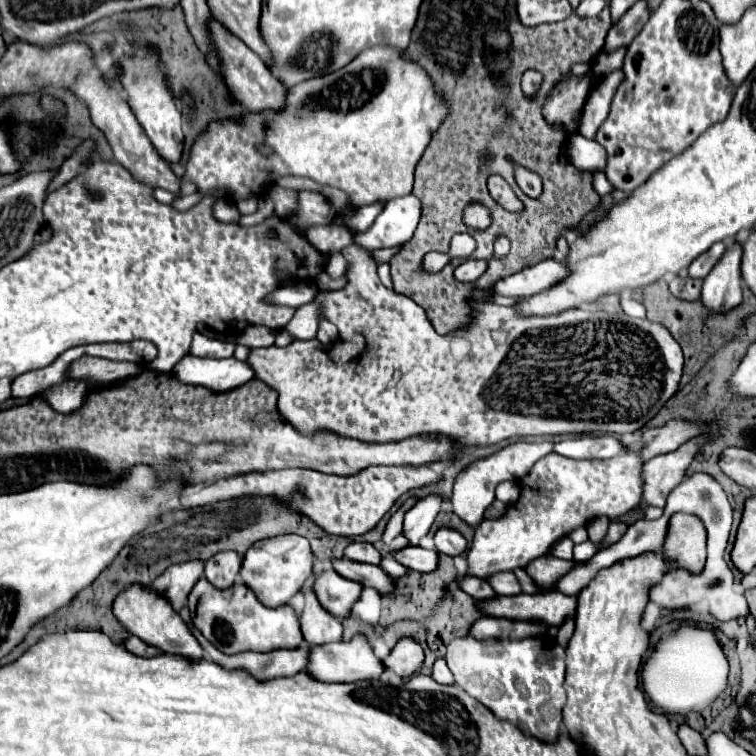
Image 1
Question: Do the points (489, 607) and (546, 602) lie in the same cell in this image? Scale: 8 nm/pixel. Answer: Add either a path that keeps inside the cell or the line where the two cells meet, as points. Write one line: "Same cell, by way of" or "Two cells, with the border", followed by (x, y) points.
Same cell, by way of (536, 609)

